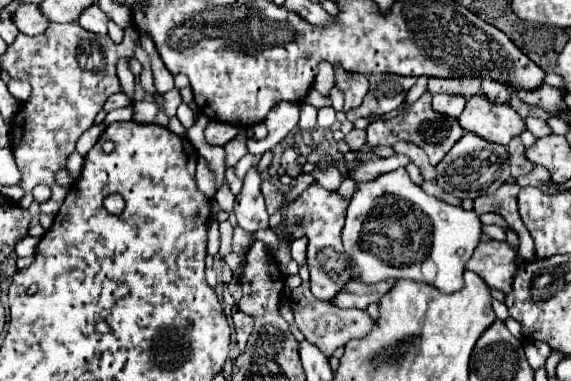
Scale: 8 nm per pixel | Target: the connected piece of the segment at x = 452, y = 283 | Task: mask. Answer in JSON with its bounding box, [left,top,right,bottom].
[342,168,482,294]

